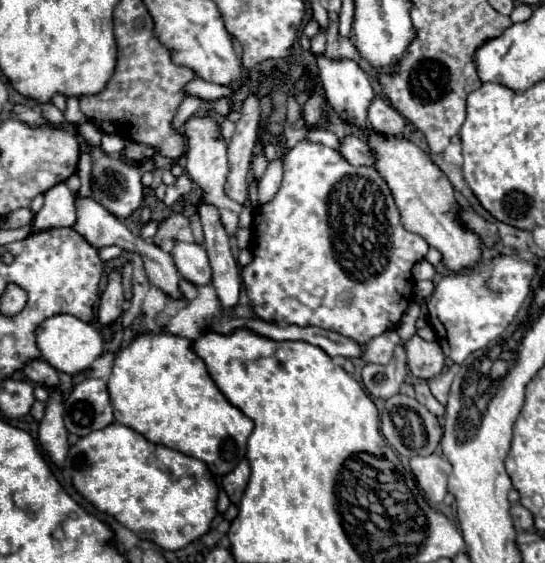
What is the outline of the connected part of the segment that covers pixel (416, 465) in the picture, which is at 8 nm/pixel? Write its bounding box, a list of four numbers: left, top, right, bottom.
[409,454,451,502]

